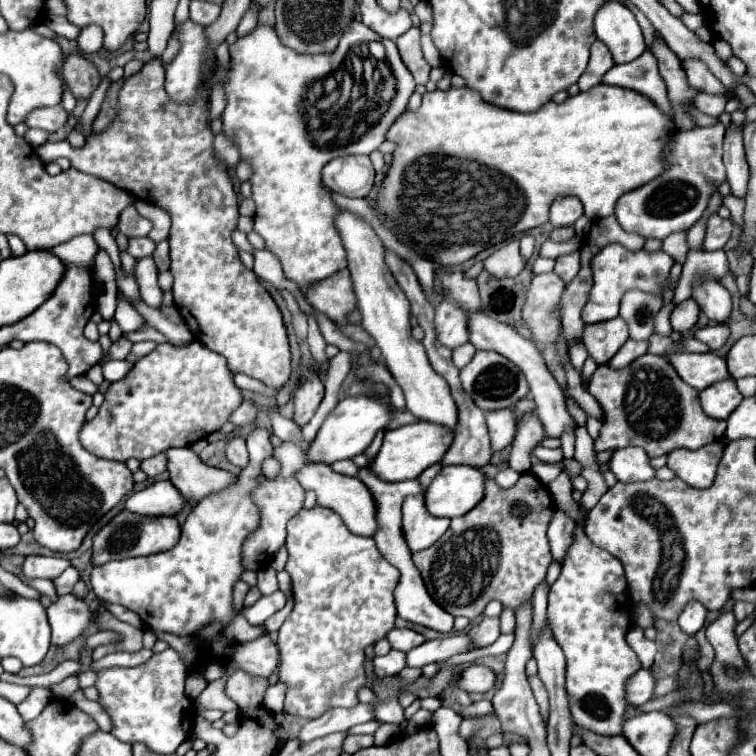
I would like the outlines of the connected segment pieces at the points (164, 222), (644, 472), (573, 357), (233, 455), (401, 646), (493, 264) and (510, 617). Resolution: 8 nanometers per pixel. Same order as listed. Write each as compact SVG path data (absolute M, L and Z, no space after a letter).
M137 200L134 206L141 216L148 218L152 222L153 229L148 236L154 242L159 243L168 238L171 218L167 212L145 200Z
M620 448L610 458L610 472L614 472L620 482L644 482L654 478L654 468L648 460L642 448Z
M576 344L574 350L570 350L570 362L574 364L574 370L580 372L580 380L582 380L582 386L584 386L584 378L582 378L582 364L584 360L588 358L588 352L584 348L584 344Z
M234 438L228 442L226 446L226 456L228 460L238 466L238 468L244 468L248 464L248 450L246 450L246 440L244 438Z
M394 628L394 630L388 632L386 638L390 640L392 648L394 648L394 650L400 650L400 652L410 652L412 648L420 646L420 644L426 640L422 634L410 630L410 628L402 628L402 630Z
M506 240L484 260L484 270L494 278L510 278L518 276L526 260L520 256L518 240Z
M504 608L502 614L500 614L500 632L502 634L508 634L514 630L514 624L516 624L516 618L514 618L514 612L510 608Z

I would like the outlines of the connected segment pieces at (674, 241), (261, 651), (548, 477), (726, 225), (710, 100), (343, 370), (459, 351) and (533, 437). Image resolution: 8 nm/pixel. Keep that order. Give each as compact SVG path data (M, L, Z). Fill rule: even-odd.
M676 232L676 234L670 234L668 238L664 238L662 240L662 250L668 252L674 260L684 262L686 260L686 252L688 252L686 232Z
M262 636L254 642L242 644L238 652L226 660L226 664L236 664L240 670L264 678L268 678L276 670L278 662L280 662L278 648L270 640L270 636Z
M538 462L538 464L532 466L532 474L538 476L538 480L542 480L542 484L548 484L548 482L552 482L554 478L558 478L560 472L562 472L562 468L558 468L556 464Z
M712 214L706 222L706 236L702 250L720 250L728 242L732 234L732 222L720 218L718 214Z
M696 94L692 98L692 106L698 108L700 112L718 118L724 112L724 104L726 104L726 96L710 96L710 94Z
M338 352L338 354L330 360L330 370L328 370L328 376L326 376L326 382L324 382L324 386L326 386L326 396L324 396L320 408L316 410L314 418L306 424L306 428L302 428L306 440L316 438L316 432L318 432L318 428L322 426L322 422L324 422L326 416L336 408L336 404L338 404L338 400L340 400L340 398L338 398L340 386L342 386L344 378L348 376L352 364L354 364L354 356L348 354L348 352Z
M470 342L459 346L453 350L452 360L454 364L461 369L462 366L465 366L471 361L476 352L475 347L470 344Z
M528 414L518 422L518 430L514 436L512 444L512 454L510 454L510 468L524 474L528 472L530 464L530 452L536 444L540 444L544 438L544 428L542 422L536 418L536 414Z

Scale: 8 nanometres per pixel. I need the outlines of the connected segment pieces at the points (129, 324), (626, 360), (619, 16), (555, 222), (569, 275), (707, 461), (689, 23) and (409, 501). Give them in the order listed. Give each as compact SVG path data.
M118 300L118 306L116 306L116 320L122 332L136 332L146 324L144 316L140 316L128 302L122 302L122 300Z
M626 340L626 344L618 350L618 354L614 354L610 358L610 362L606 364L608 368L612 370L620 370L620 368L626 368L628 364L632 364L638 356L646 354L646 348L648 348L648 342L636 342L636 340Z
M604 2L594 16L594 30L598 40L602 40L616 64L636 60L644 50L642 30L634 14L620 2Z
M574 196L558 198L550 210L550 222L554 228L572 226L582 214L584 214L584 210L582 210L582 202L578 198L574 198Z
M580 250L572 252L572 254L564 254L556 260L556 268L554 272L568 284L580 270Z
M712 442L698 450L674 450L668 454L666 466L692 488L710 488L722 452L722 442Z
M686 12L682 16L681 20L684 23L684 25L691 31L696 31L698 28L700 28L705 24L704 16L702 16L702 14L700 13L692 14L692 13Z
M424 494L406 496L402 504L402 530L412 552L430 548L450 526L448 518L432 516L426 510Z

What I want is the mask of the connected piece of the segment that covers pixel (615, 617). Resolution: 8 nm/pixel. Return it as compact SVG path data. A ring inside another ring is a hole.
M576 524L578 536L582 540L574 542L574 548L570 548L570 556L566 556L562 564L562 572L558 580L552 584L548 594L548 624L552 628L554 640L562 648L566 656L566 692L570 696L570 712L574 718L574 724L600 734L600 736L618 736L622 734L624 724L624 712L626 712L626 682L632 674L640 670L640 660L634 654L634 650L626 644L626 632L630 624L630 596L626 592L626 578L622 572L622 564L614 560L608 552L594 546L588 536L584 534L584 528Z

